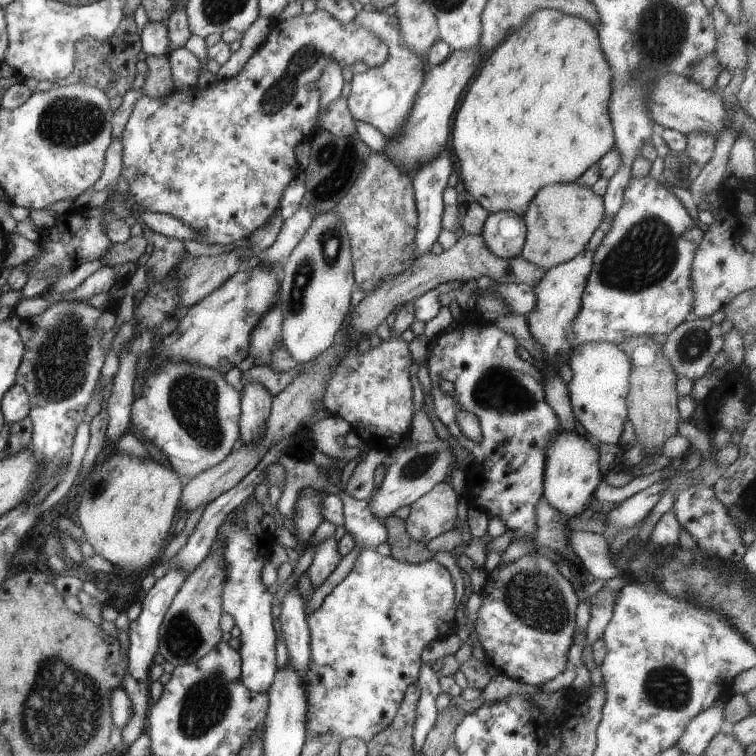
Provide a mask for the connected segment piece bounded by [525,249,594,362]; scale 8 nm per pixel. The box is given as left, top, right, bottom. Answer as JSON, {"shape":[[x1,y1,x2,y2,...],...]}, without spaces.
{"shape":[[583,250,568,262,559,264,554,268,543,271,541,281,533,288,536,304,533,311,525,316,529,333,543,348,546,360,557,360,559,354,567,358,571,348,566,342,566,335,570,321,578,312,580,306,580,293,592,268,593,251]]}

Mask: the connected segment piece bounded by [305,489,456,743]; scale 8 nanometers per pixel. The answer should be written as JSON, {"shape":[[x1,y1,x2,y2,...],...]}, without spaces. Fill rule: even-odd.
{"shape":[[339,490,337,494,342,503,343,524,345,525,342,531,346,531,352,538,354,543,360,543,362,549,359,552,351,571,341,580,331,593,323,600,323,603,305,618,309,634,310,647,310,662,308,665,305,694,306,694,306,722,305,732,308,737,315,735,323,735,331,733,339,740,348,737,355,737,367,743,375,734,378,734,387,724,391,722,395,712,397,711,399,702,403,699,405,688,412,683,416,683,420,672,420,655,423,648,433,640,451,636,454,630,455,620,455,604,454,604,454,584,451,574,433,560,433,558,425,560,421,563,403,563,402,561,394,560,391,556,383,557,377,554,376,547,386,540,385,528,373,516,368,508,368,502,365,499,353,500,343,490]]}

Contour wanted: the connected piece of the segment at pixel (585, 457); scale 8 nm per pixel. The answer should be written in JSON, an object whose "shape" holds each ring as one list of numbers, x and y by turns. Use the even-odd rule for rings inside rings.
{"shape":[[559,432,548,445,543,474,542,497,557,512,568,516,578,516,589,507,593,494,602,482,595,447,576,432]]}

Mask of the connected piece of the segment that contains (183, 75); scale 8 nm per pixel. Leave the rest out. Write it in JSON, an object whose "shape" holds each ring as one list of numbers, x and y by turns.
{"shape":[[184,47,171,51,167,56,173,88,181,91,196,85,197,74,203,65]]}

